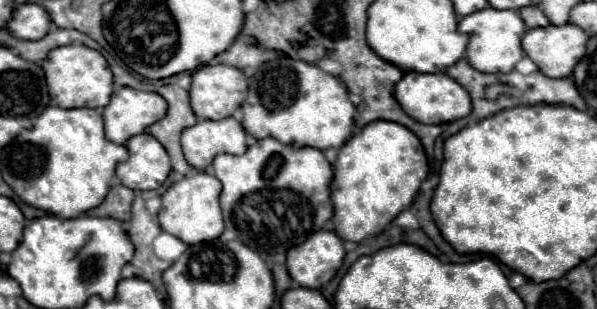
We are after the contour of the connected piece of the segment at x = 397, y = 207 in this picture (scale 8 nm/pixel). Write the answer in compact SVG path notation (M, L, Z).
M374 120L360 130L360 134L352 136L338 154L334 162L334 182L332 182L332 204L334 204L334 224L336 234L342 240L360 242L366 236L380 234L402 210L406 210L416 198L422 180L428 176L428 160L420 140L402 124L388 120Z

